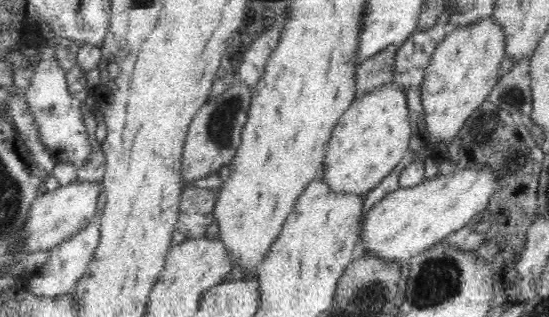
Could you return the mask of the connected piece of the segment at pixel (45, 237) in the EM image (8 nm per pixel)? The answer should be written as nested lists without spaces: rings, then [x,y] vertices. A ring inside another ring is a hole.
[[[77,178],[66,185],[60,185],[53,191],[47,192],[37,200],[35,208],[28,224],[27,248],[29,254],[39,250],[51,250],[54,246],[61,244],[66,238],[77,234],[85,228],[95,215],[100,215],[97,208],[99,196],[103,194],[104,184],[101,181],[84,180]]]

